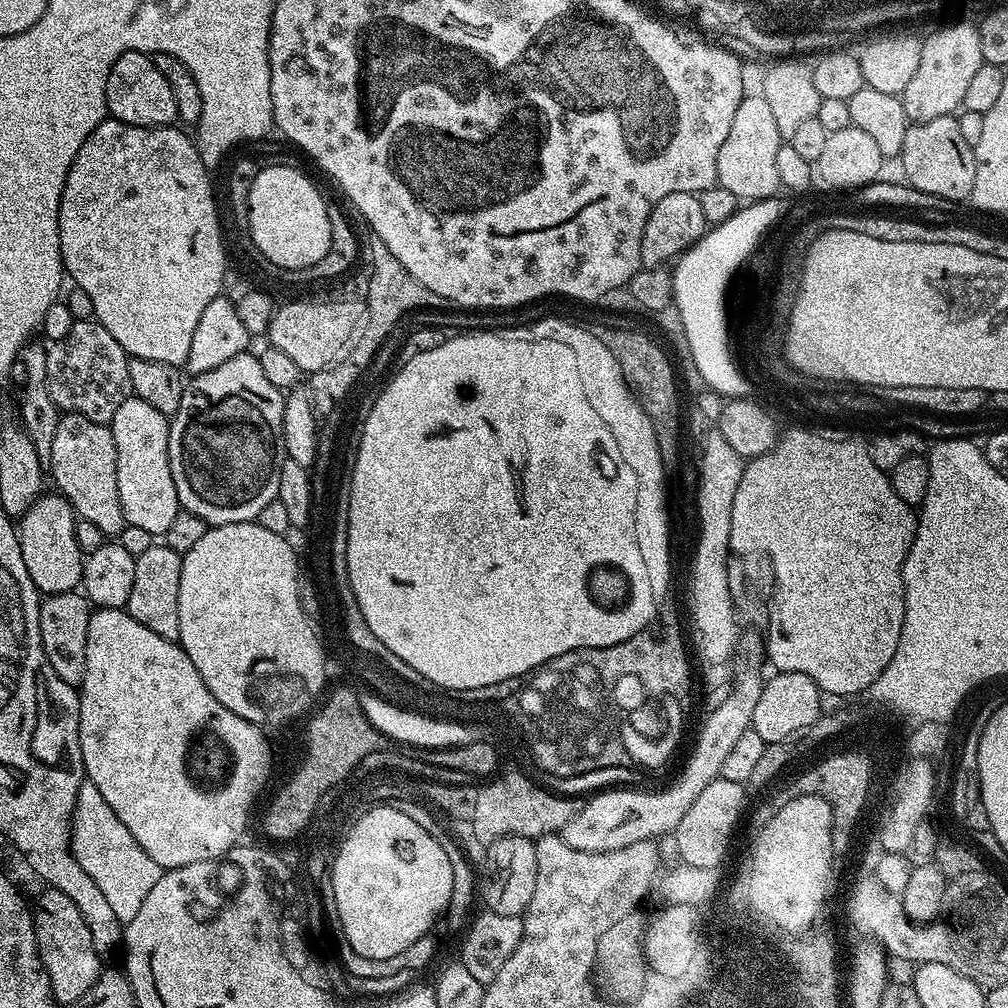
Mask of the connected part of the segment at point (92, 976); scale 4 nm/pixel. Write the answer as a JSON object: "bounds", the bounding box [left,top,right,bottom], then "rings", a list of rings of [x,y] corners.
{"bounds":[32,887,102,1006],"rings":[[[45,887],[44,893],[34,900],[32,925],[36,935],[36,955],[40,957],[44,973],[50,978],[52,997],[57,1005],[67,1006],[70,1002],[78,1002],[90,986],[100,976],[102,958],[94,950],[94,938],[90,938],[90,926],[86,926],[86,918],[78,911],[78,906],[62,894],[62,890]]]}

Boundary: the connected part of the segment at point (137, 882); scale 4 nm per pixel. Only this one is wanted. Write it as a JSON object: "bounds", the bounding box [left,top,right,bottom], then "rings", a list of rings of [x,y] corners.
{"bounds":[72,782,162,925],"rings":[[[87,782],[81,784],[78,790],[76,809],[72,815],[72,853],[78,866],[94,878],[94,886],[98,886],[98,890],[102,890],[103,896],[109,900],[121,925],[129,924],[138,915],[138,909],[150,895],[150,889],[158,883],[162,871],[154,858],[138,846],[134,834],[126,830],[122,818],[114,814],[106,798],[98,794],[98,786]]]}

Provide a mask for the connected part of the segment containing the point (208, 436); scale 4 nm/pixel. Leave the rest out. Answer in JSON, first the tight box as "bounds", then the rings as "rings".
{"bounds":[168,351,286,526],"rings":[[[251,351],[240,352],[214,370],[192,376],[190,388],[182,394],[182,406],[168,425],[170,474],[174,474],[181,509],[198,514],[209,526],[259,521],[262,509],[276,499],[280,465],[286,456],[282,434],[285,393],[266,379],[259,355]]]}

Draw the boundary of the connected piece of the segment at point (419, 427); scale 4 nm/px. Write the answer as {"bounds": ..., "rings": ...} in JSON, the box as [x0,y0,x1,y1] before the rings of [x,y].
{"bounds":[346,330,652,694],"rings":[[[496,330],[452,334],[442,346],[426,350],[397,367],[396,377],[392,376],[383,385],[365,420],[356,461],[350,468],[352,485],[348,488],[348,500],[352,503],[352,512],[348,522],[346,566],[358,609],[382,646],[387,646],[406,666],[414,666],[429,685],[440,690],[453,688],[456,694],[515,676],[527,677],[535,673],[546,658],[584,647],[614,646],[649,627],[646,610],[650,610],[652,604],[646,594],[644,564],[635,553],[630,474],[622,470],[614,445],[606,438],[596,415],[590,414],[587,401],[582,399],[574,354],[570,354],[562,342],[531,339],[519,340],[516,334],[501,334]]]}

